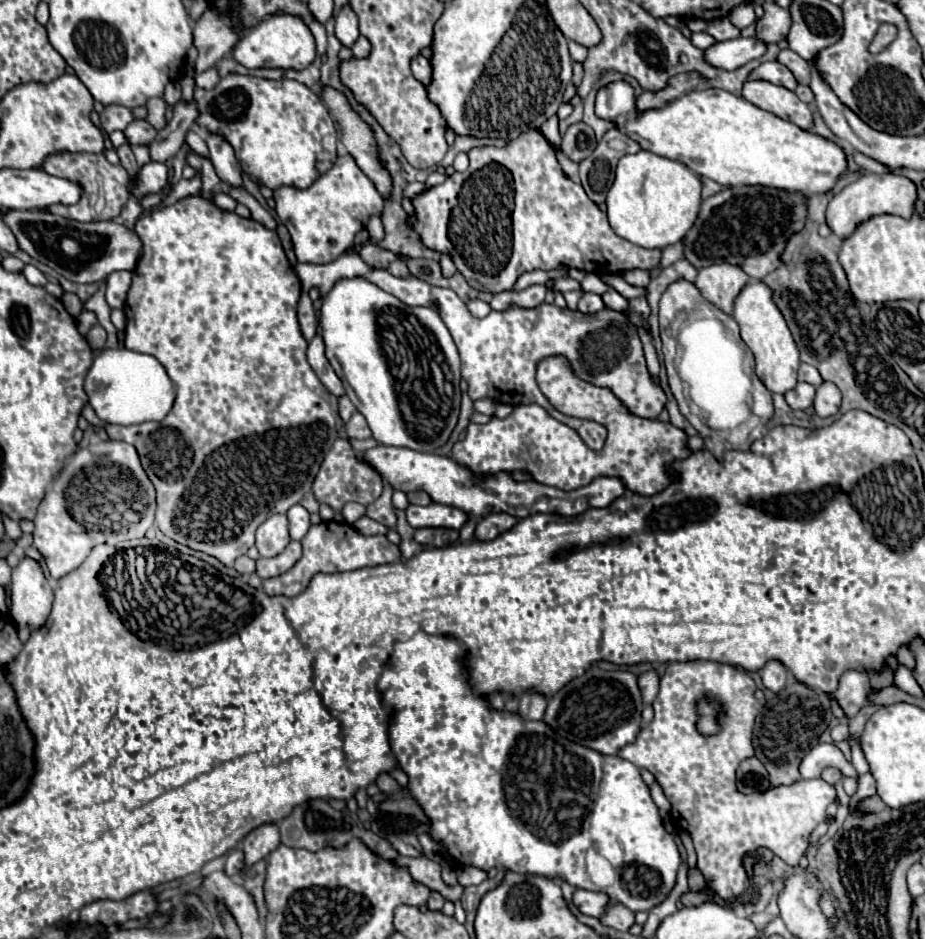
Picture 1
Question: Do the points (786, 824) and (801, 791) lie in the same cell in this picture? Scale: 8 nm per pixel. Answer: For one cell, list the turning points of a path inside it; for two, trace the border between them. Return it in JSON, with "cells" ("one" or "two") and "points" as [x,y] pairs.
{"cells":"one","points":[[783,809]]}

